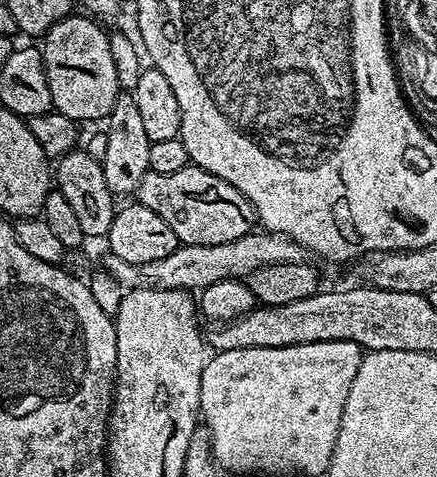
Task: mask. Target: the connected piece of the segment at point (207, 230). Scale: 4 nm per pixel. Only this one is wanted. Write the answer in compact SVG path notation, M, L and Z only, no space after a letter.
M196 165L178 169L175 173L146 173L135 192L136 202L151 213L159 213L181 245L227 245L255 230L257 215L251 201L227 181L207 173Z

